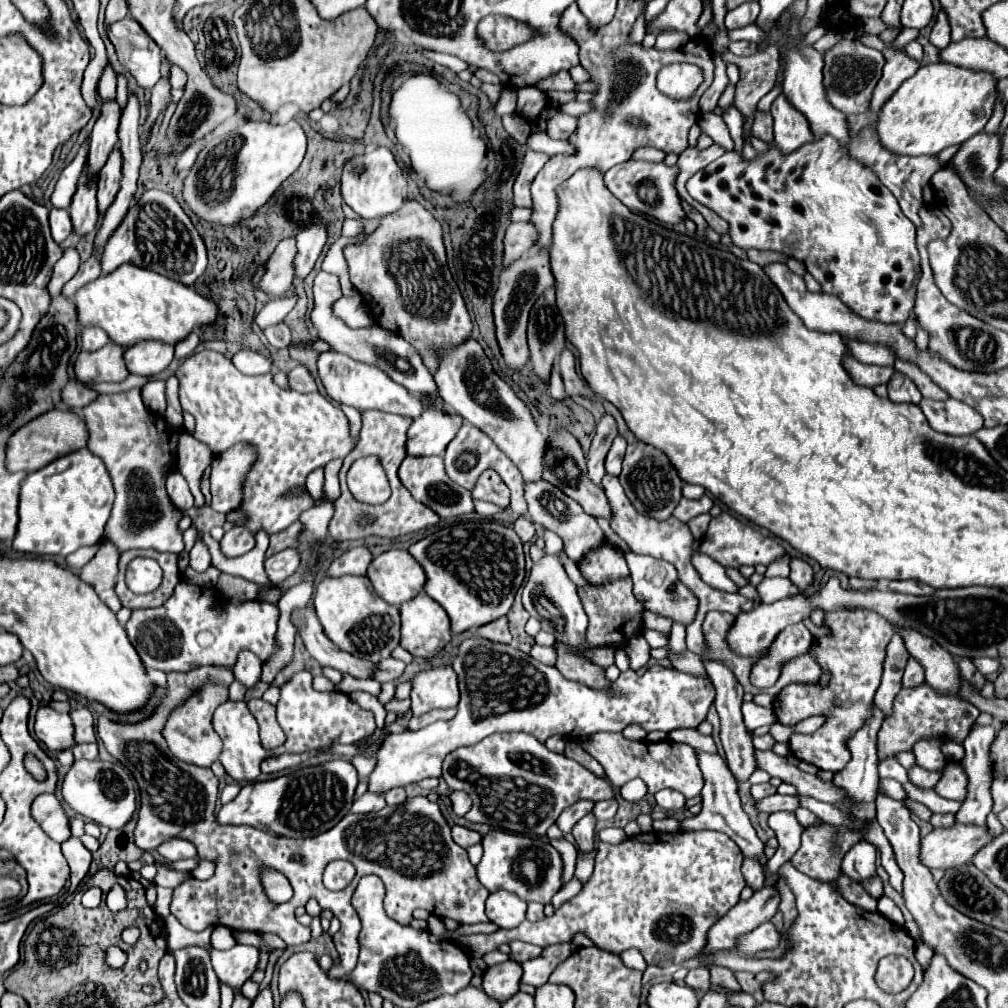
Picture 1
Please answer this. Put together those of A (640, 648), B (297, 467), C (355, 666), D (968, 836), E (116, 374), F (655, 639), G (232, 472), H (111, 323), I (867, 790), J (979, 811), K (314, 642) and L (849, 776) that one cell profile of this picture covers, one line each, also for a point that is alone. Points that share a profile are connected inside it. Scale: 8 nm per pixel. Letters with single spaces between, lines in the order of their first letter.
A
B
C K
D
E
F
G
H
I L
J

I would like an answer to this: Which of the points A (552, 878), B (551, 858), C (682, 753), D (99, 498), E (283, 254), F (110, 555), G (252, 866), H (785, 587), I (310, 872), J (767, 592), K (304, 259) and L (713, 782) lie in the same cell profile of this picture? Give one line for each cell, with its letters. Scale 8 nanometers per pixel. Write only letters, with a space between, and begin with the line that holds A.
A B
C
D
E
F
G I
H J
K
L

